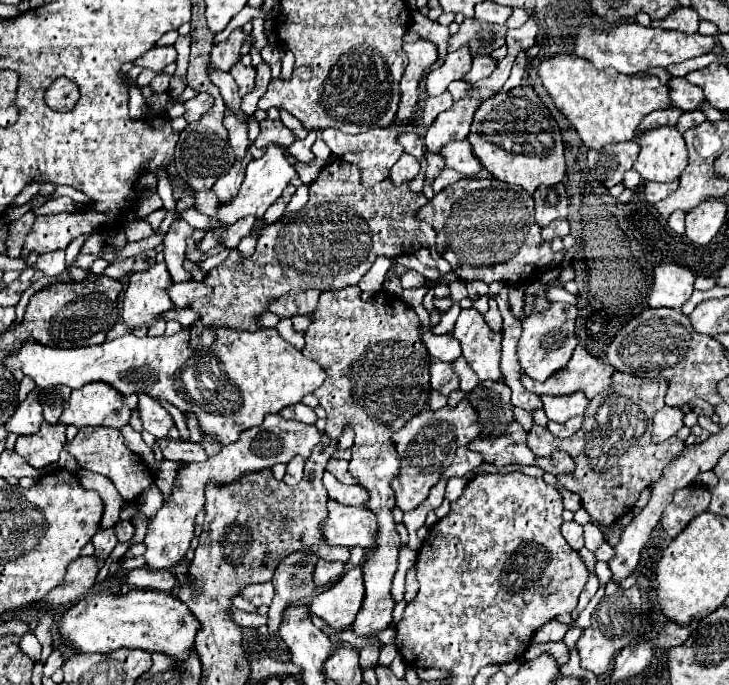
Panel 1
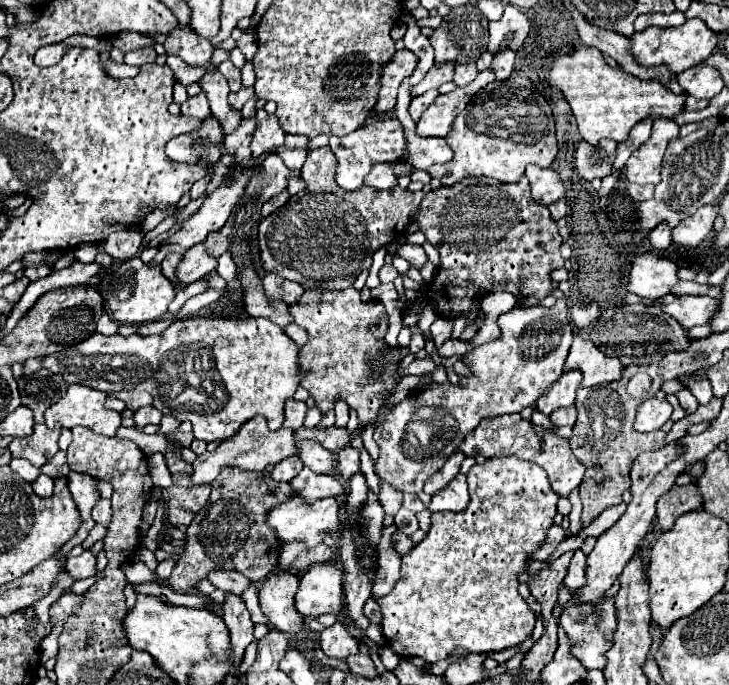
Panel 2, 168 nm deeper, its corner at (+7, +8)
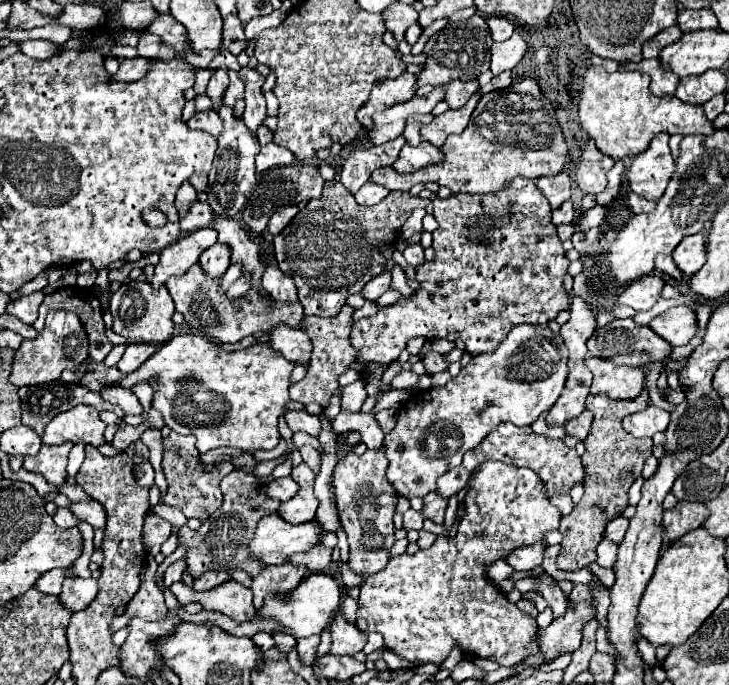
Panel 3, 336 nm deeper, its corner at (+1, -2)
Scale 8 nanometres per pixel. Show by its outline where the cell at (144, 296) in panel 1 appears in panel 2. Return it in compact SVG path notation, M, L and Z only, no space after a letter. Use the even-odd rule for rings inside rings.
M132 257L132 259L122 261L118 271L112 275L112 281L110 281L108 291L106 291L106 301L108 301L108 307L112 311L114 321L142 325L142 323L160 319L166 313L168 305L172 303L174 295L176 295L176 289L162 275L160 265L152 267L152 265L142 263L140 257Z

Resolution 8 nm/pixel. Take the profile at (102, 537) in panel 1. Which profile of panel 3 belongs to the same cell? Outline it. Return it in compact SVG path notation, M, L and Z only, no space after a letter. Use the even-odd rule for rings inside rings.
M66 579L58 599L62 607L68 607L68 611L76 613L88 607L88 603L92 603L96 593L98 593L96 579Z

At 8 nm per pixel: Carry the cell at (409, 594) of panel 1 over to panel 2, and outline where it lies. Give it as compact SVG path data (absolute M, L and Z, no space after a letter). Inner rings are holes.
M398 531L398 533L394 533L394 537L392 537L392 539L396 541L396 547L394 547L394 549L396 549L400 555L406 555L406 553L414 547L414 541L412 541L408 535L400 533L400 531Z

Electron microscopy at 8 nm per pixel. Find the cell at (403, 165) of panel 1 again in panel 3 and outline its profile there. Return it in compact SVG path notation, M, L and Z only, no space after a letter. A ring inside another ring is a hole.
M368 181L368 183L364 183L364 185L360 187L360 191L354 193L354 199L356 199L356 203L360 203L360 205L376 205L376 203L380 203L388 193L390 193L388 189L380 187L380 185L372 183L372 181Z

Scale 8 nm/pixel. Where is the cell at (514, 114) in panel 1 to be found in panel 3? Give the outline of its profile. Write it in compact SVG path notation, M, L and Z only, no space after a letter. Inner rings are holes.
M522 79L514 81L512 87L482 95L466 131L450 135L444 147L440 147L440 153L444 159L438 165L422 167L410 175L400 175L394 167L380 167L372 173L372 181L386 189L400 191L408 191L416 183L434 181L452 193L494 193L518 175L538 179L560 173L568 149L552 103L542 97L534 79Z

